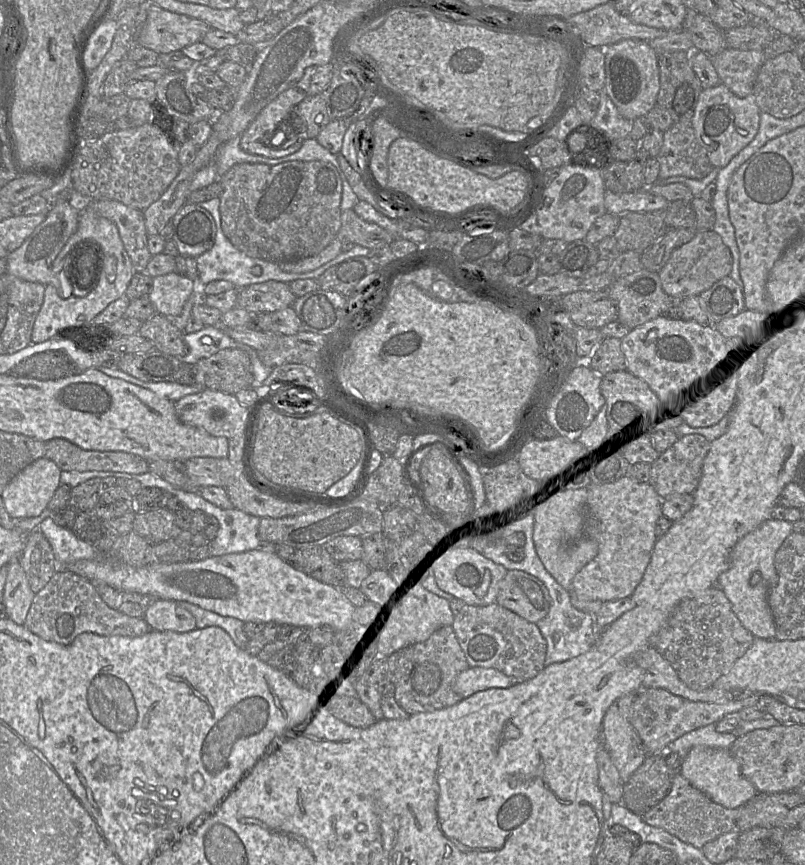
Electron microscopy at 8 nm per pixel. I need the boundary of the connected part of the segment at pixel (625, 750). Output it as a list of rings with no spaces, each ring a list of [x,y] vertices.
[[[626,694],[616,699],[607,709],[602,722],[602,745],[608,750],[623,785],[648,757],[630,722],[630,709],[635,696]]]

